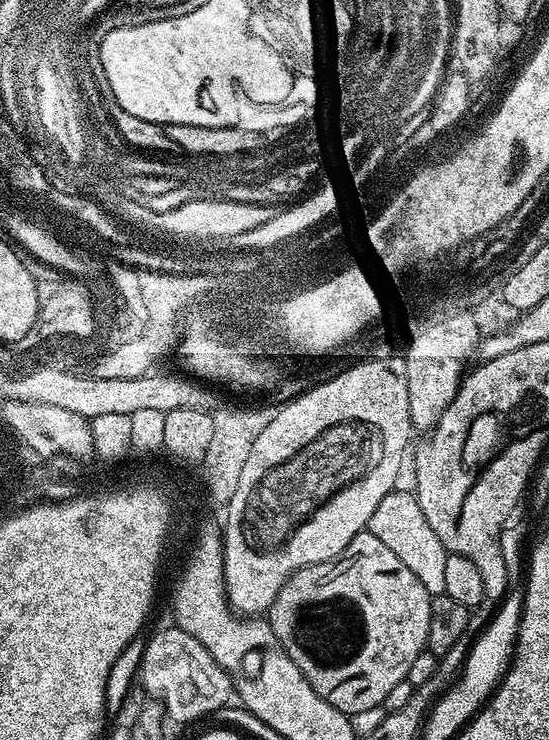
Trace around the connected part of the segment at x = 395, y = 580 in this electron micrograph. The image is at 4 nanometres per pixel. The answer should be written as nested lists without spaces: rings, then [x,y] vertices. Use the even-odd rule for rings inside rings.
[[[365,530],[348,543],[346,550],[342,550],[340,556],[336,556],[333,560],[327,560],[321,564],[311,564],[305,568],[299,568],[298,571],[292,573],[288,577],[288,581],[282,586],[282,590],[278,590],[274,602],[267,610],[266,619],[269,626],[272,627],[275,643],[279,645],[285,656],[289,656],[292,659],[294,666],[298,666],[298,670],[304,675],[306,682],[310,682],[312,689],[328,702],[330,706],[344,712],[345,715],[351,718],[354,714],[362,714],[362,710],[374,710],[381,707],[386,694],[390,694],[391,688],[398,686],[398,682],[407,680],[408,671],[414,663],[414,658],[418,658],[418,654],[425,652],[428,646],[430,602],[432,598],[433,596],[428,593],[426,586],[422,586],[422,582],[418,582],[418,578],[414,578],[413,572],[380,539],[374,538],[372,532]]]

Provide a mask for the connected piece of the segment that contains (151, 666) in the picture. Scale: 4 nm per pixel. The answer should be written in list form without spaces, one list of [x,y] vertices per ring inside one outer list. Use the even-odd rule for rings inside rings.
[[[169,626],[161,632],[156,632],[152,637],[147,637],[144,656],[141,659],[138,671],[138,684],[148,696],[159,698],[164,703],[165,710],[177,722],[183,720],[196,720],[199,716],[208,716],[219,713],[220,709],[229,703],[228,700],[234,696],[234,682],[230,672],[218,664],[210,654],[210,650],[206,650],[206,646],[202,646],[202,642],[195,640],[190,634],[186,634],[181,628]]]

